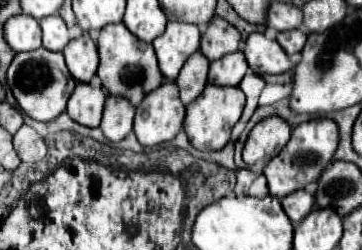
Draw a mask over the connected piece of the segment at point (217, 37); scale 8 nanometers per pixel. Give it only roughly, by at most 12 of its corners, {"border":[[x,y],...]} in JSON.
{"border":[[222,17],[210,21],[200,51],[208,61],[240,49],[240,33]]}

